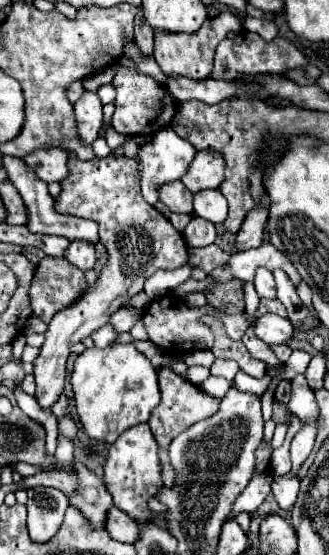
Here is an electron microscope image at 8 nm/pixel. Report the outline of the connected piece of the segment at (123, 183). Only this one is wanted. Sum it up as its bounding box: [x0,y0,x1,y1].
[33,154,189,408]

